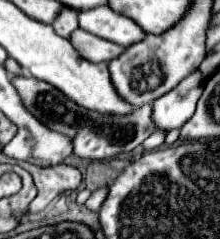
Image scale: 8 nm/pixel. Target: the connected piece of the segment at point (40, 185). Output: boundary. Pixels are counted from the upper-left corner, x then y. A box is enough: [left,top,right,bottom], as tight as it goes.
[21,162,81,212]

